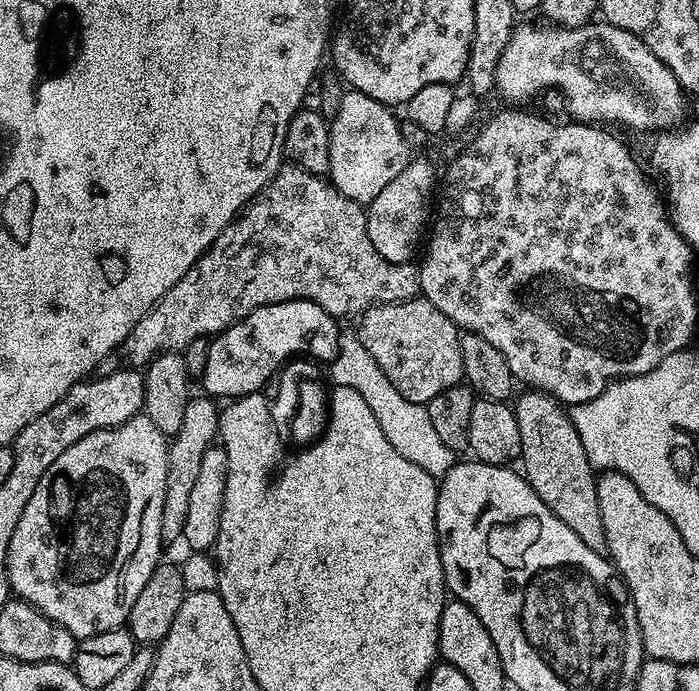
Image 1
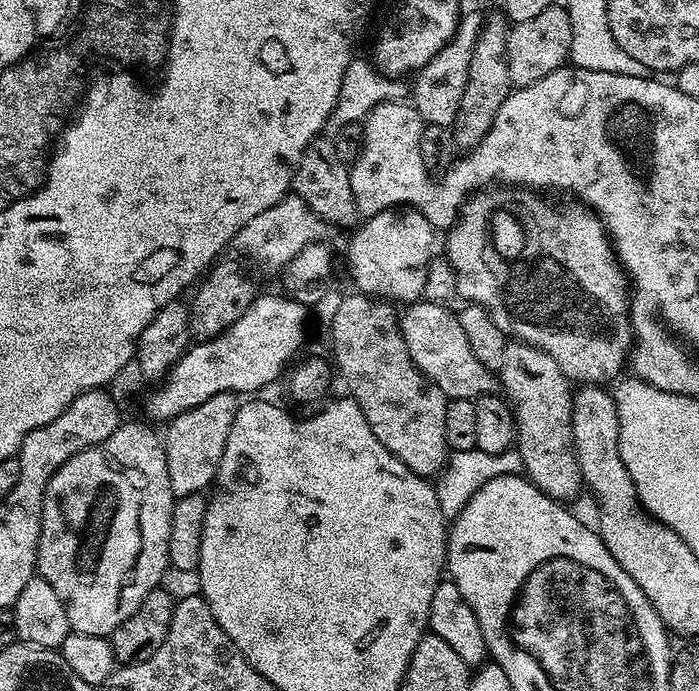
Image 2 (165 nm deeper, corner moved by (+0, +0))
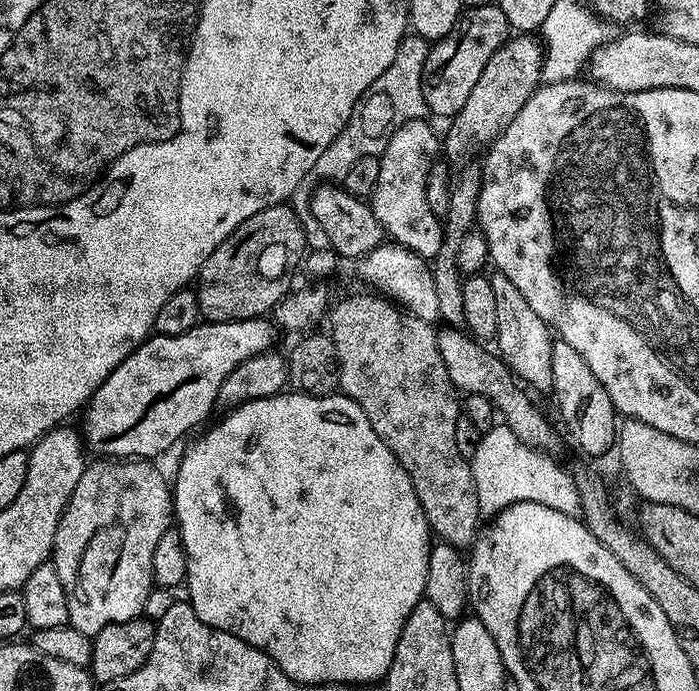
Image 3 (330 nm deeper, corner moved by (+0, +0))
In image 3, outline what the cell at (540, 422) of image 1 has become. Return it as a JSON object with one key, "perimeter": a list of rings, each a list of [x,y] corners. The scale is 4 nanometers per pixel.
{"perimeter":[[[493,271],[490,279],[498,306],[498,330],[494,337],[495,351],[519,381],[525,385],[533,384],[538,391],[547,393],[551,389],[554,378],[554,370],[550,370],[553,333],[547,322],[538,318],[538,314],[534,314],[530,302],[522,298],[522,290],[518,290],[518,286],[510,282],[510,278],[506,278],[501,272]]]}

